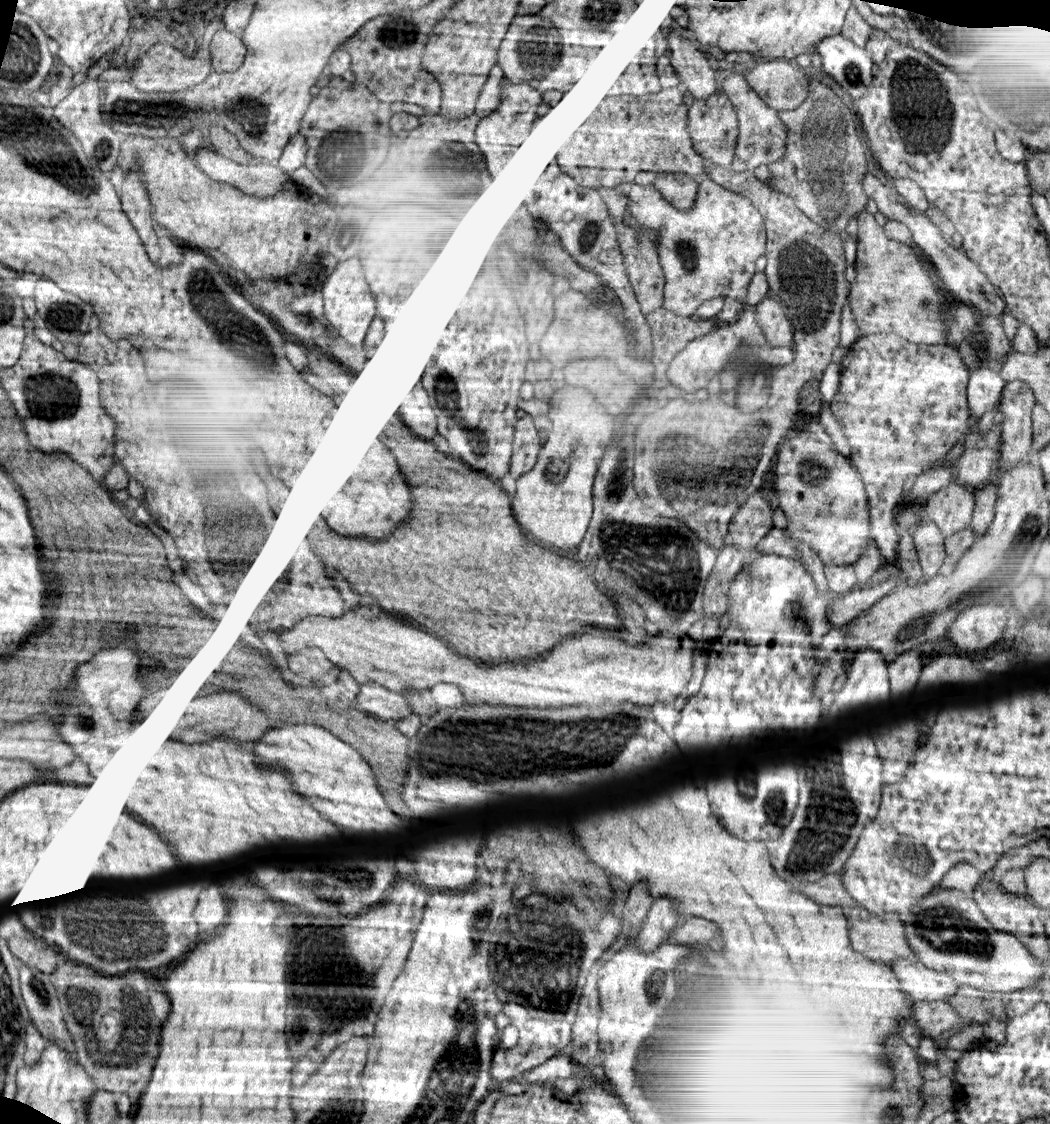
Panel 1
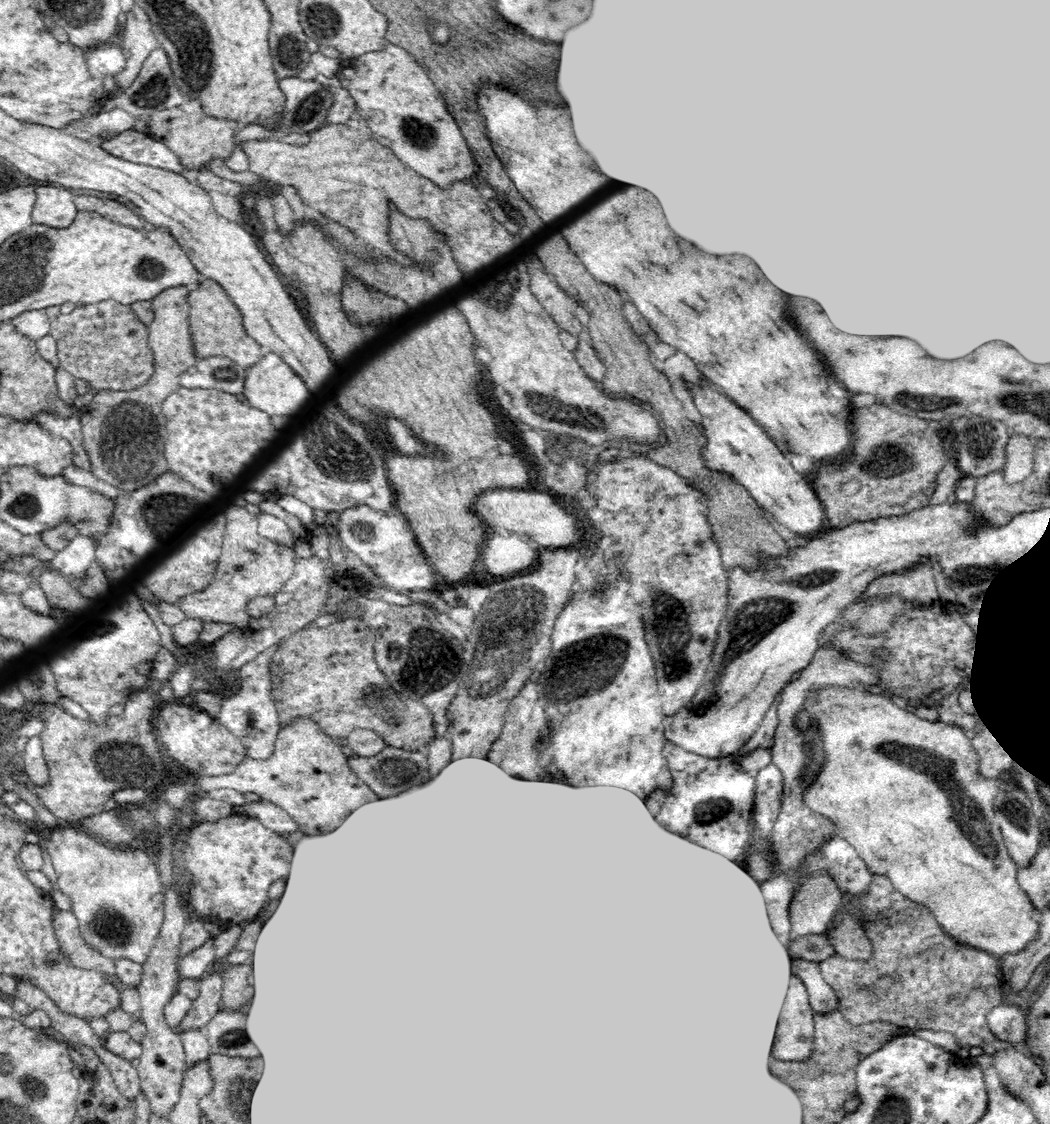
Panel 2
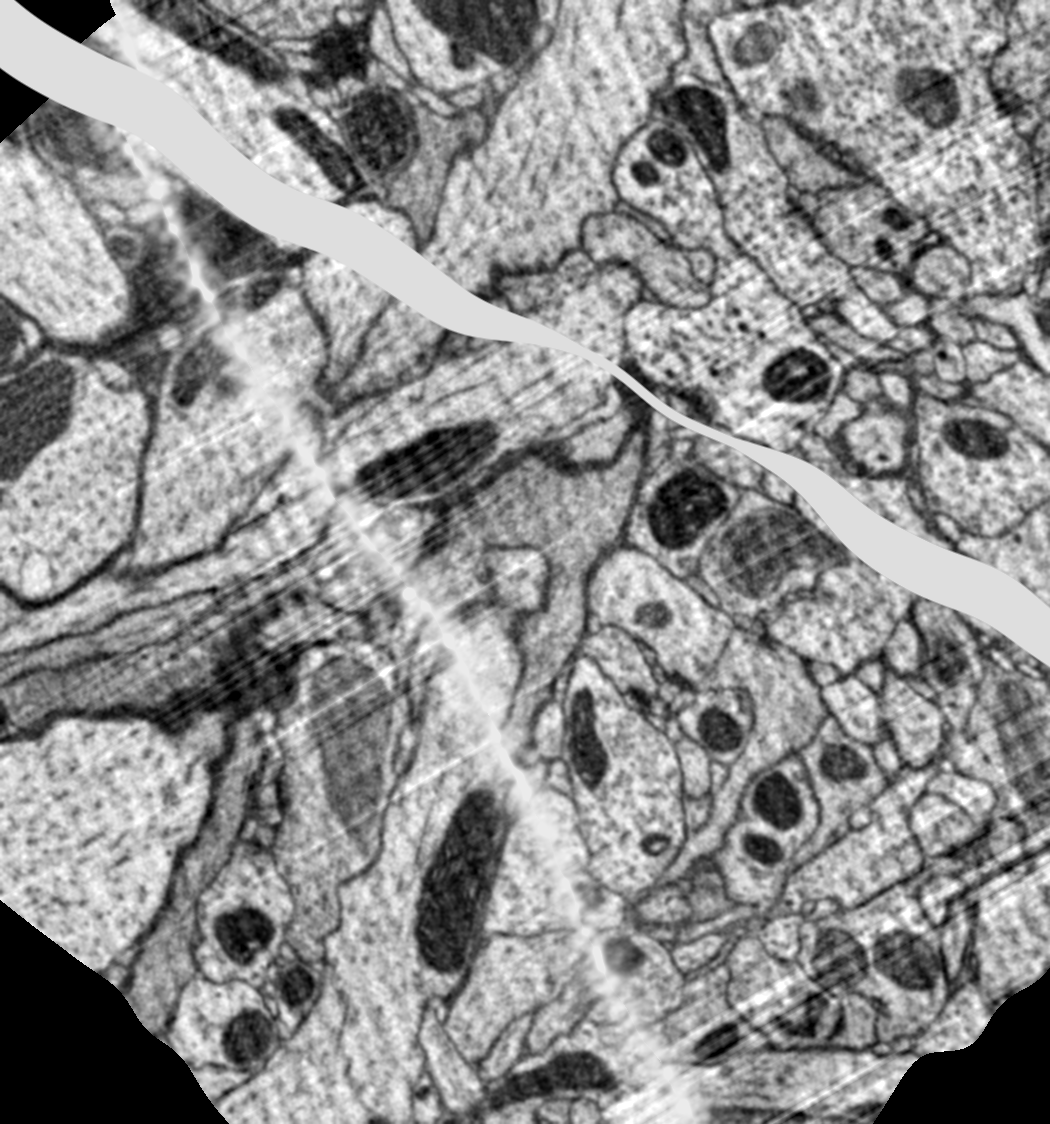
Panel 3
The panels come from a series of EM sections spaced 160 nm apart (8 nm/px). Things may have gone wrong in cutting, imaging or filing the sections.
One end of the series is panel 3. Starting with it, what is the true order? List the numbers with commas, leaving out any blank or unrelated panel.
3, 1, 2

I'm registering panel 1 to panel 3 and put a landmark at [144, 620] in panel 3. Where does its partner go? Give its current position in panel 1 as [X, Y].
[112, 724]

